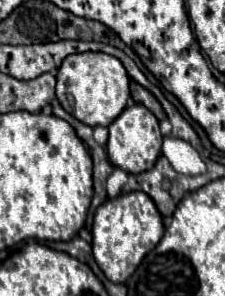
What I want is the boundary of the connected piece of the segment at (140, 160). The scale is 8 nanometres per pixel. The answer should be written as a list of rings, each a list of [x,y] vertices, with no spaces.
[[[143,104],[127,106],[119,118],[115,118],[109,126],[109,142],[107,142],[107,154],[113,166],[129,172],[129,174],[141,174],[145,170],[151,170],[155,160],[161,154],[161,130],[157,118],[143,108]]]

